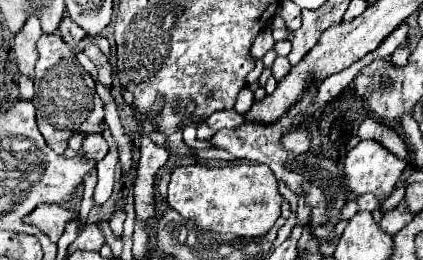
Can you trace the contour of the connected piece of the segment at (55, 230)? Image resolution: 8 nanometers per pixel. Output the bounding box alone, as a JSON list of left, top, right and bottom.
[27,204,75,242]

